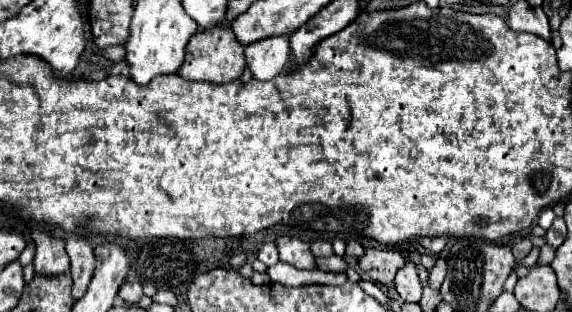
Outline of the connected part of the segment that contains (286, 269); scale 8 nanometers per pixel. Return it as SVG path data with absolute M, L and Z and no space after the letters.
M277 262L267 270L271 282L281 282L287 286L303 286L303 284L343 284L347 282L347 274L319 272L319 270L299 270L291 264Z

